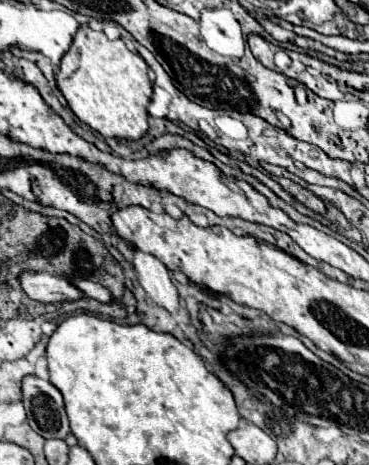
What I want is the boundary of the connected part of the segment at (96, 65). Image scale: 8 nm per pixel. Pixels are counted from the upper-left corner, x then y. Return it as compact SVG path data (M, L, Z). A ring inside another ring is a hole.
M87 24L79 26L71 48L65 52L57 72L57 88L65 96L73 114L103 136L137 140L147 132L147 104L151 98L149 66L131 52L121 38L109 40L105 32L95 32Z

